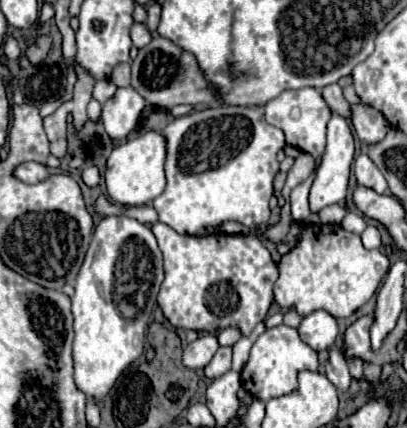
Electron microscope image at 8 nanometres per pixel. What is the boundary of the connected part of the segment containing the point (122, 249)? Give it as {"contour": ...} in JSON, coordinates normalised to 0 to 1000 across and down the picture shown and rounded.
{"contour":[[[258,505],[229,537],[229,561],[184,654],[179,846],[199,916],[248,935],[287,879],[351,827],[356,771],[400,659],[400,593],[361,523],[307,505]]]}

